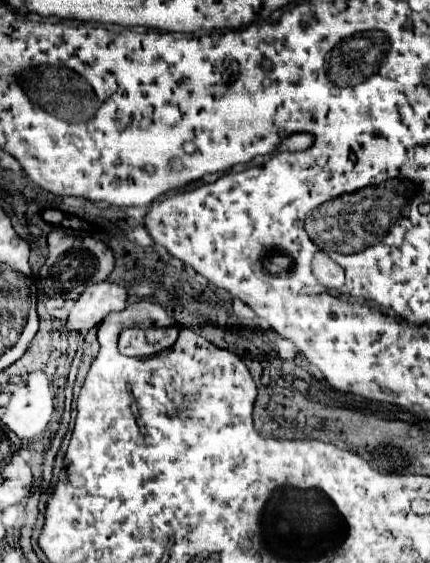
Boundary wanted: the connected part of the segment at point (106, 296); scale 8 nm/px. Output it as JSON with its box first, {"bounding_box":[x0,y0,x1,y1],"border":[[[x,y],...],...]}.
{"bounding_box":[67,281,127,331],"border":[[[101,281],[87,287],[77,299],[75,307],[67,315],[67,327],[71,331],[85,331],[103,321],[113,311],[127,307],[127,287],[123,283]]]}

